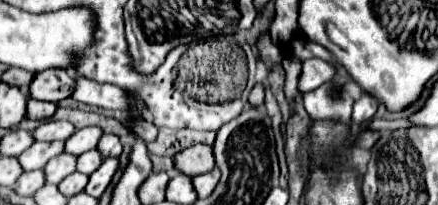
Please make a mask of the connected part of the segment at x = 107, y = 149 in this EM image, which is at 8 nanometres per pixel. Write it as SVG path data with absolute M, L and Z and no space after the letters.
M103 135L99 145L97 145L97 149L101 151L103 157L119 157L121 151L123 151L117 135Z

